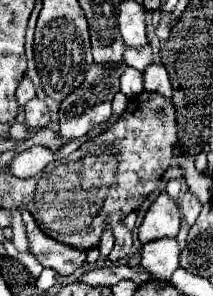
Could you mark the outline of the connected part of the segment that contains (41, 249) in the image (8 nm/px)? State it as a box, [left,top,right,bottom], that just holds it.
[22,210,86,276]

